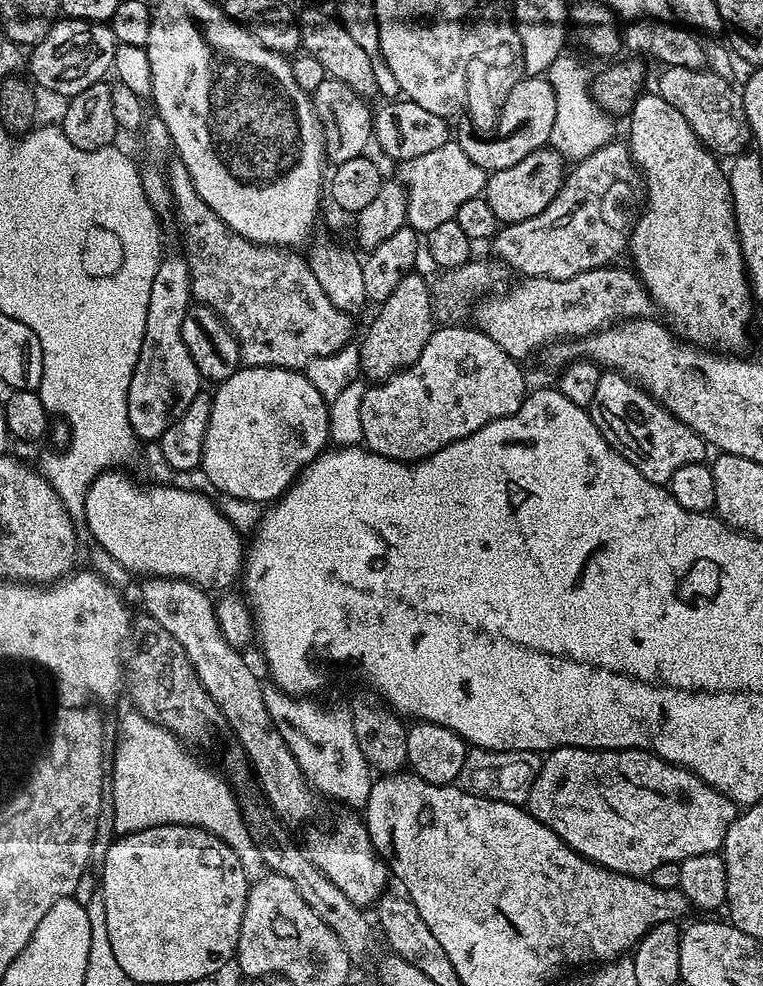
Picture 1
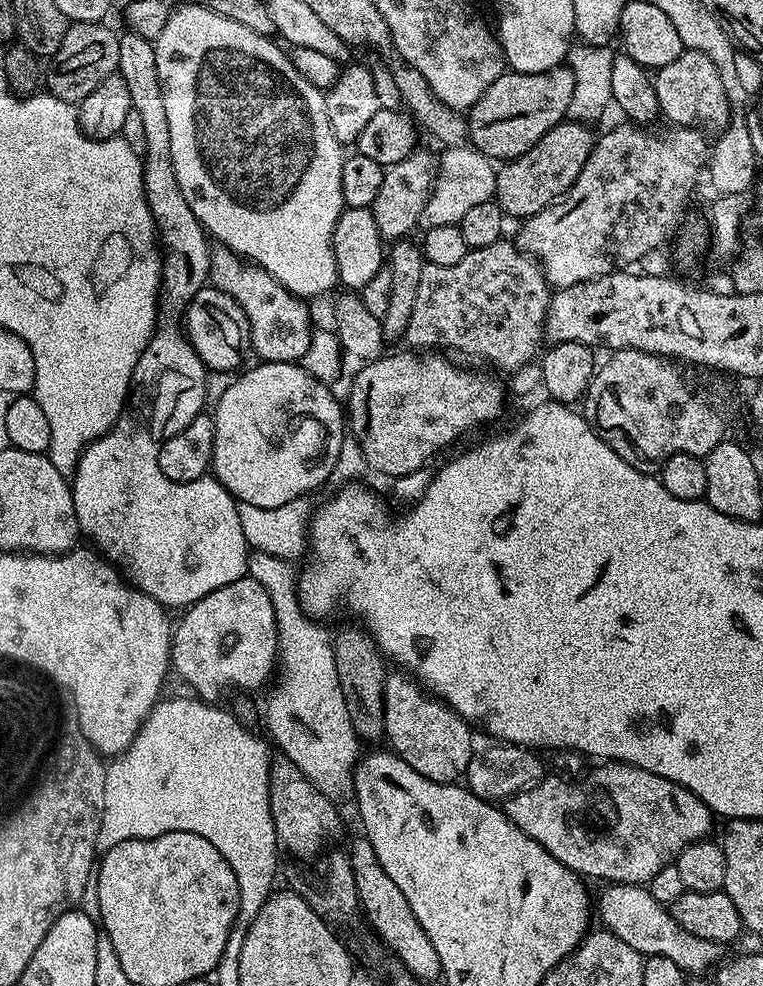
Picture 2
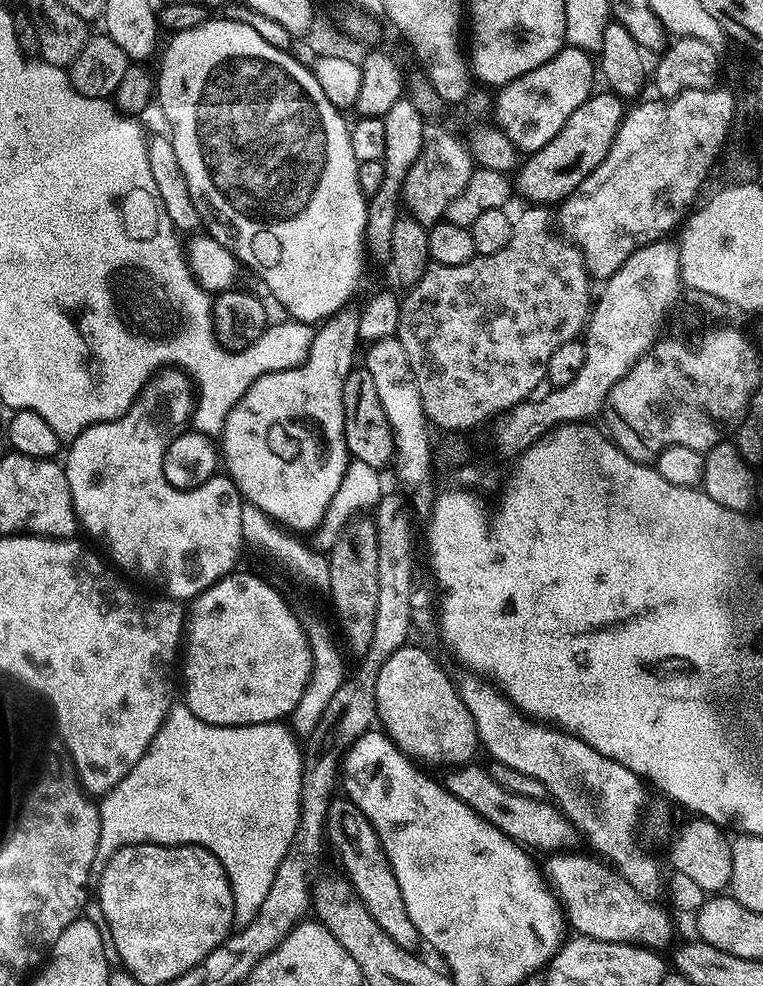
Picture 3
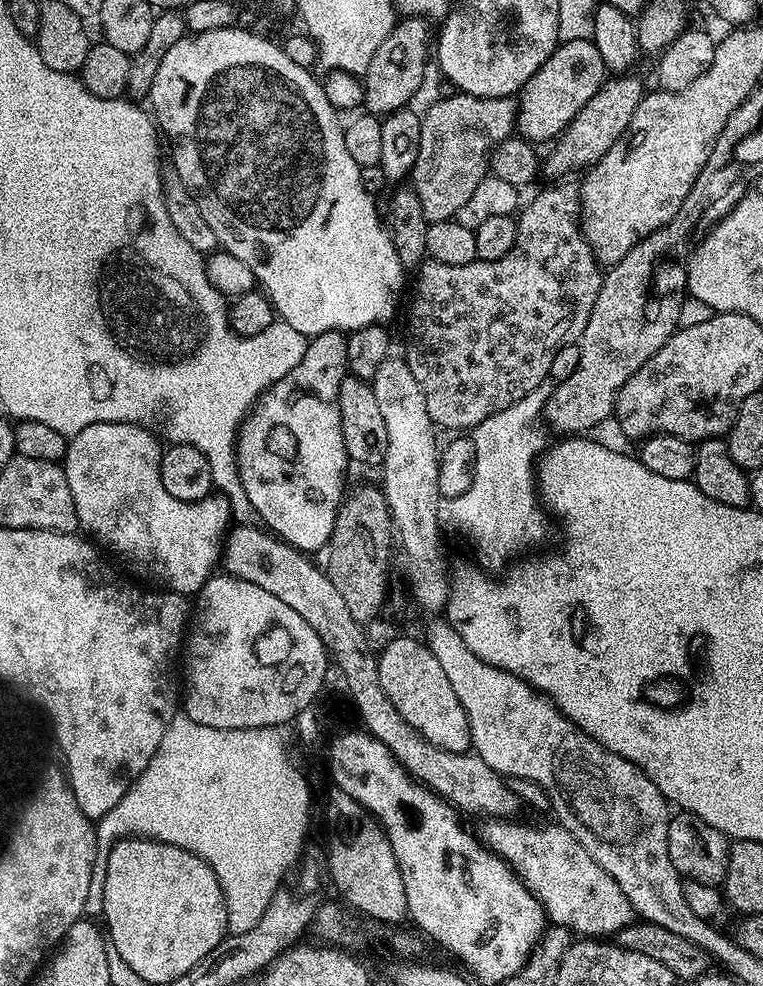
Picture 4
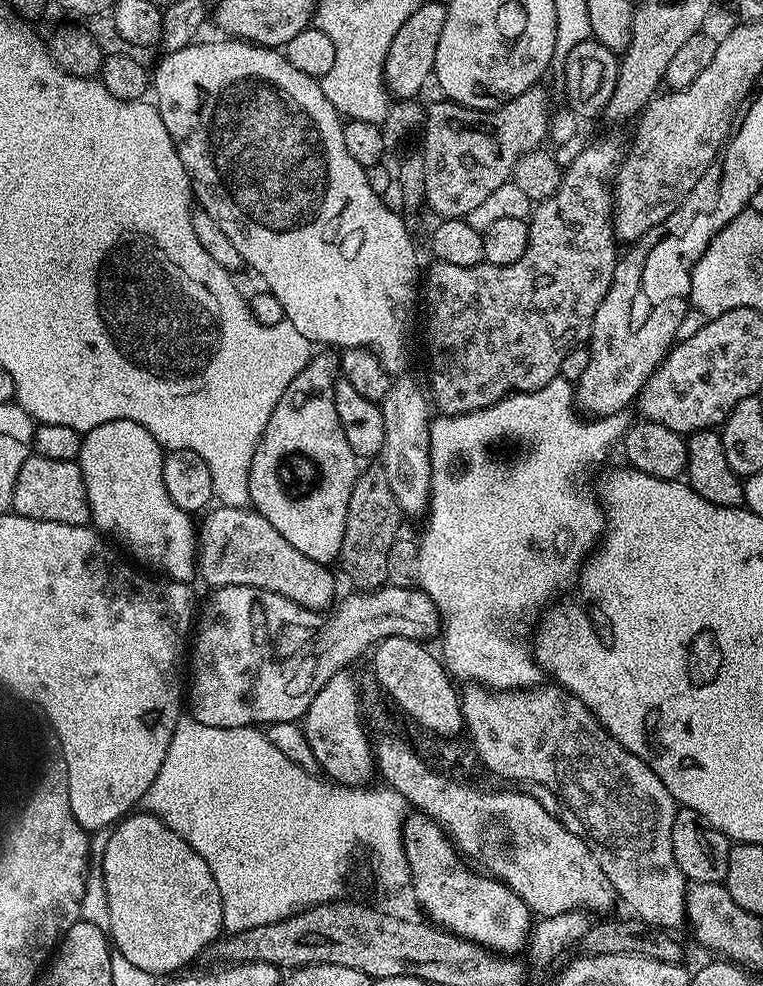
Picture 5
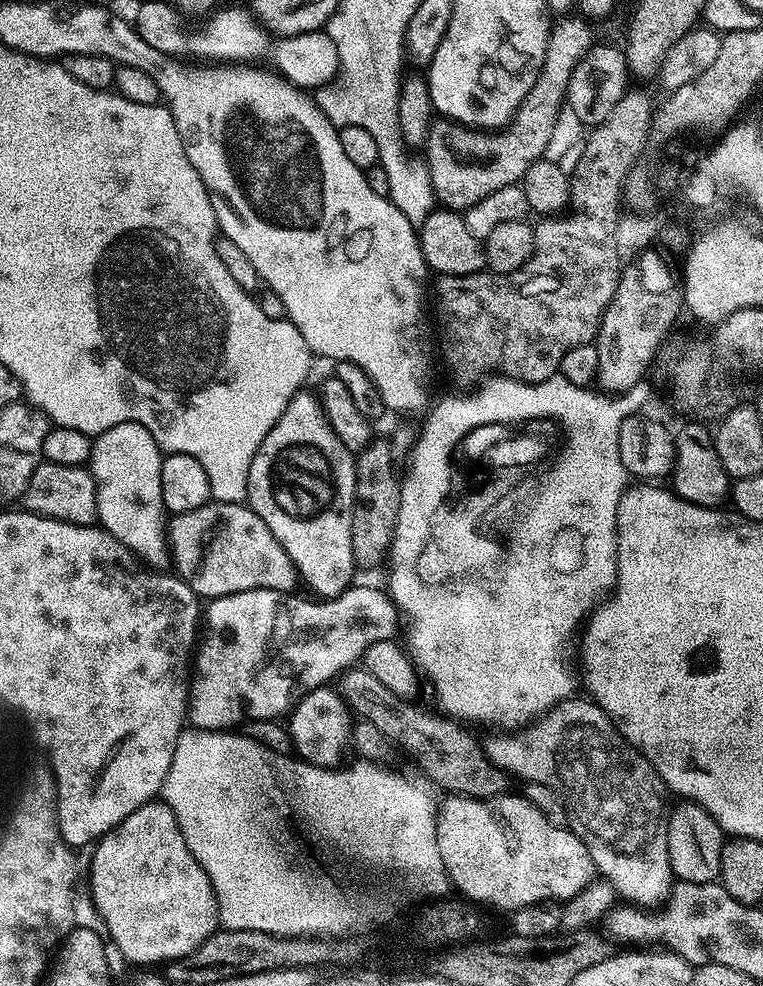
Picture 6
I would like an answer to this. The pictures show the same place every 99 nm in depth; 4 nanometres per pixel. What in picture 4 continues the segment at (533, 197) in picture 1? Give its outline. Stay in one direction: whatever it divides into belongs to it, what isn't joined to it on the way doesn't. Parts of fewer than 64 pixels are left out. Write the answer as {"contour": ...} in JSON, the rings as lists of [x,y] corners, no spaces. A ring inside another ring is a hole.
{"contour":[[[624,74],[619,78],[605,79],[594,98],[590,98],[590,102],[586,102],[586,106],[582,106],[582,110],[574,114],[568,127],[551,145],[552,153],[545,160],[543,157],[542,172],[552,179],[549,181],[559,181],[556,180],[559,176],[568,176],[571,172],[583,173],[597,164],[606,154],[606,150],[610,150],[610,146],[614,146],[614,142],[618,142],[618,138],[624,136],[626,126],[630,126],[630,118],[634,118],[634,110],[638,110],[646,94],[646,88],[643,88],[634,77],[632,74]]]}

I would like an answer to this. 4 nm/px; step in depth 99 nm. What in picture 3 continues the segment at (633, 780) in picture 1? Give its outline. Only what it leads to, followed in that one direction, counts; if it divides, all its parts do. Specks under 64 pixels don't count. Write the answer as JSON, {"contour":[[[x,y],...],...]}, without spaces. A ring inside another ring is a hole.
{"contour":[[[473,762],[451,769],[445,775],[448,777],[443,777],[444,787],[466,802],[479,816],[486,818],[495,828],[502,830],[511,840],[523,844],[529,850],[541,848],[544,854],[560,854],[565,850],[575,849],[572,847],[575,846],[576,840],[578,841],[576,827],[555,803],[547,799],[539,800],[507,792],[502,786],[498,786],[487,767],[479,768],[478,764]]]}

